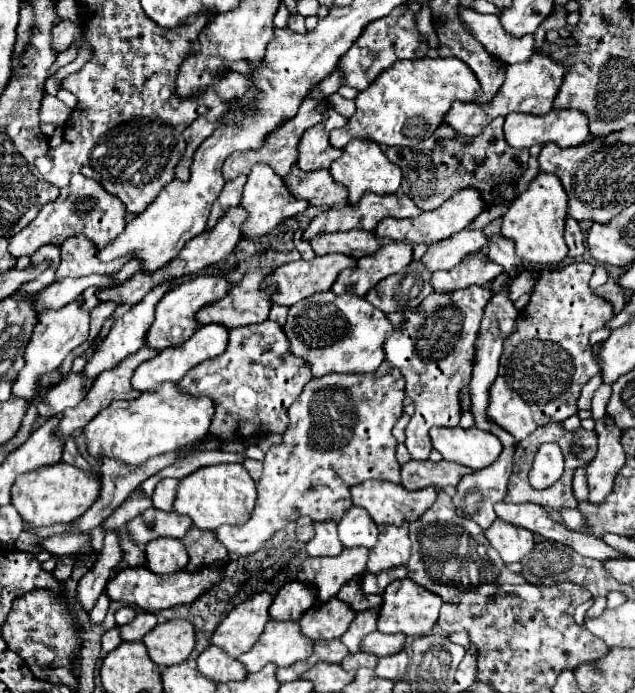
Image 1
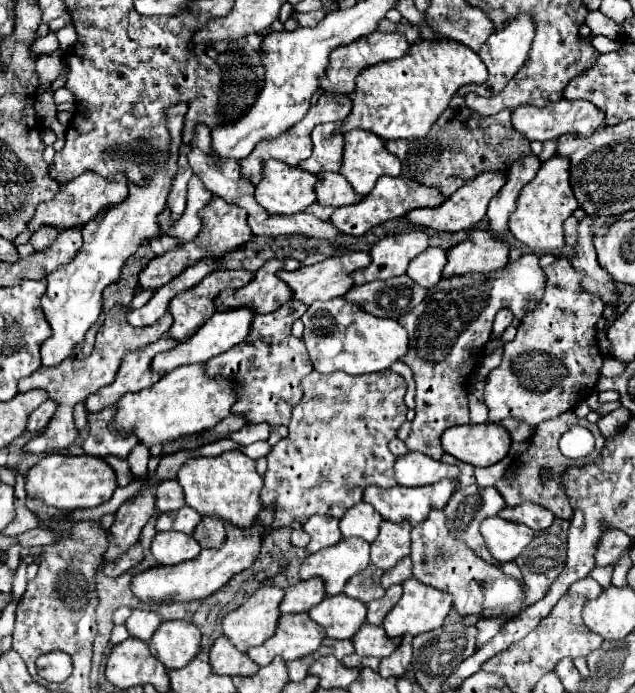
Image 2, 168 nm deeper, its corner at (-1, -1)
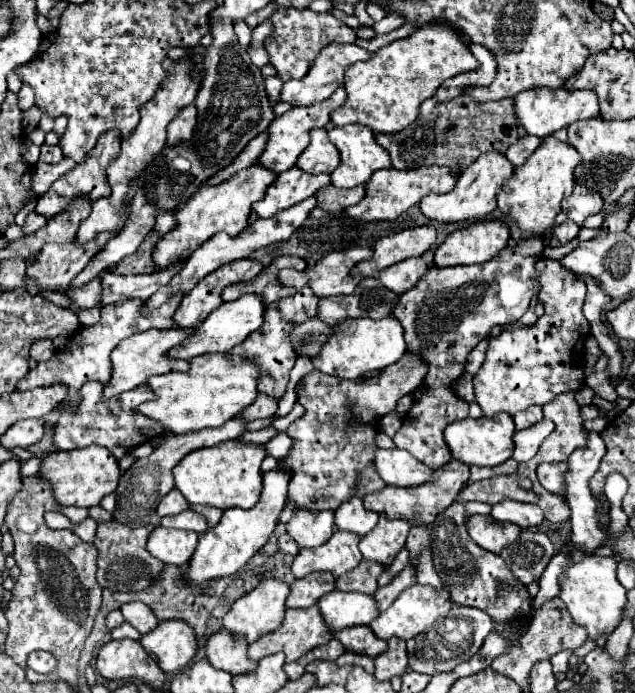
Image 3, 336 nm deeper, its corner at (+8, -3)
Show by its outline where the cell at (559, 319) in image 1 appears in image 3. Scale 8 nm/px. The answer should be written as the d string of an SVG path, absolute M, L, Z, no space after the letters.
M540 258L536 270L540 274L538 302L544 306L544 314L528 328L492 336L486 360L474 376L476 402L486 418L496 416L498 412L514 416L532 404L544 406L564 392L578 392L584 384L584 344L590 330L590 324L582 314L586 284L582 284L582 280L574 280L574 276L570 276L570 272L556 260Z

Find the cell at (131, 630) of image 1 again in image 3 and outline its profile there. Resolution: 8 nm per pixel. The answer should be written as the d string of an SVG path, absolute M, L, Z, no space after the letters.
M128 602L120 608L120 612L124 614L124 620L128 624L132 624L142 636L148 634L150 630L154 630L158 624L154 612L144 602Z

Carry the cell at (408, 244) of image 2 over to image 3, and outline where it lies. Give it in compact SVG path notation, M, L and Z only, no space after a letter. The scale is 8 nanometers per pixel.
M432 226L406 228L392 236L384 236L374 244L374 256L370 260L358 262L352 268L352 276L378 278L390 264L402 262L410 256L422 256L436 242L436 230Z

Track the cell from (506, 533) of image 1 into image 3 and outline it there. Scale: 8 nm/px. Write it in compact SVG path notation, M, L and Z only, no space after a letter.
M472 516L466 522L466 528L480 548L494 554L500 554L506 546L514 544L522 532L516 524L496 522L492 516Z

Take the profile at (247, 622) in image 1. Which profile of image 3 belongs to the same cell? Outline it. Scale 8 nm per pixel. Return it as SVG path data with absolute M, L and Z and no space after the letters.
M262 580L252 592L248 592L246 596L242 596L240 600L236 600L232 604L228 614L224 616L224 628L234 638L246 638L248 644L260 640L262 636L274 632L282 624L284 612L286 612L284 600L286 600L288 592L290 592L290 588L280 580Z

